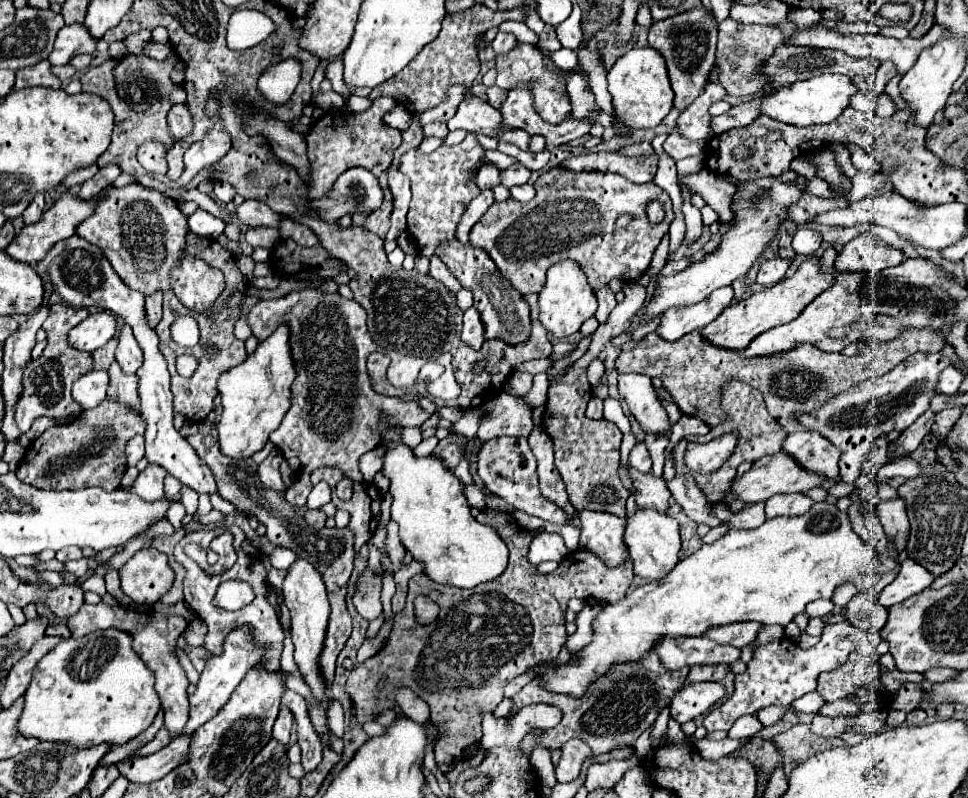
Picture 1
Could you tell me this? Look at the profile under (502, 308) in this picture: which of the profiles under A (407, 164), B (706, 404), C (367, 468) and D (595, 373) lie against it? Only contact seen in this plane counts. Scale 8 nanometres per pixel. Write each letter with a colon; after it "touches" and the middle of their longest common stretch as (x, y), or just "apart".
A: touches (446, 264)
B: apart
C: apart
D: apart

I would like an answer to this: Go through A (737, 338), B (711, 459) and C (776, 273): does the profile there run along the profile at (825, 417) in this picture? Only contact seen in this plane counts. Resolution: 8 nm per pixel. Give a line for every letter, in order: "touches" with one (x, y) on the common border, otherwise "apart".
A: apart
B: apart
C: apart

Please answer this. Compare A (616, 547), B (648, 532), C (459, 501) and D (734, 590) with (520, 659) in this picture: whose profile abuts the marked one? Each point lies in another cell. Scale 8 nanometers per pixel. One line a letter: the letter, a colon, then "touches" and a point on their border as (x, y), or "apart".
A: touches (602, 558)
B: touches (632, 566)
C: touches (506, 562)
D: touches (615, 601)

